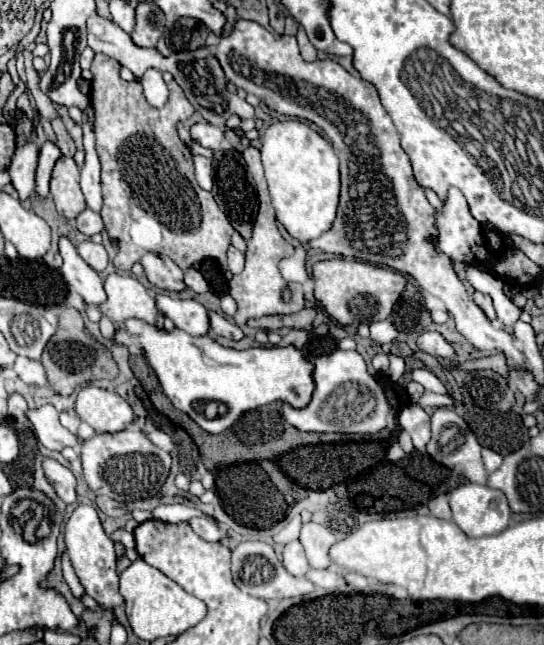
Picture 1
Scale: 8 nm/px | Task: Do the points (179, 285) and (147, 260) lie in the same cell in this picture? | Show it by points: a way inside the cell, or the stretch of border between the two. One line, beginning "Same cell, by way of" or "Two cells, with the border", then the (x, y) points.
Same cell, by way of (176, 285)

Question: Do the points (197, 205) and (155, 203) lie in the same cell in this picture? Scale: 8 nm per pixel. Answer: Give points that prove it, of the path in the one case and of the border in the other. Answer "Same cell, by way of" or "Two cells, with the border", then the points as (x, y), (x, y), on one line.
Same cell, by way of (176, 200)

